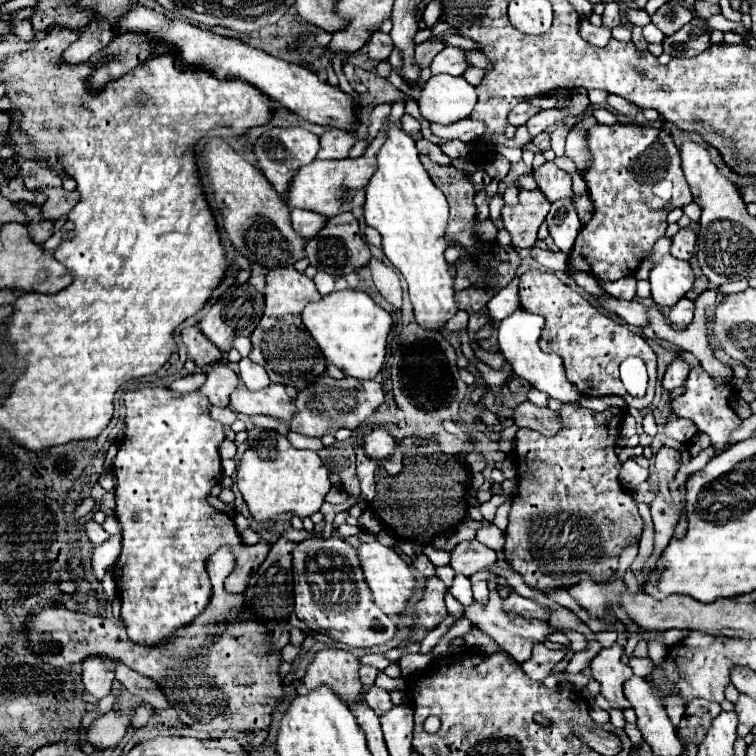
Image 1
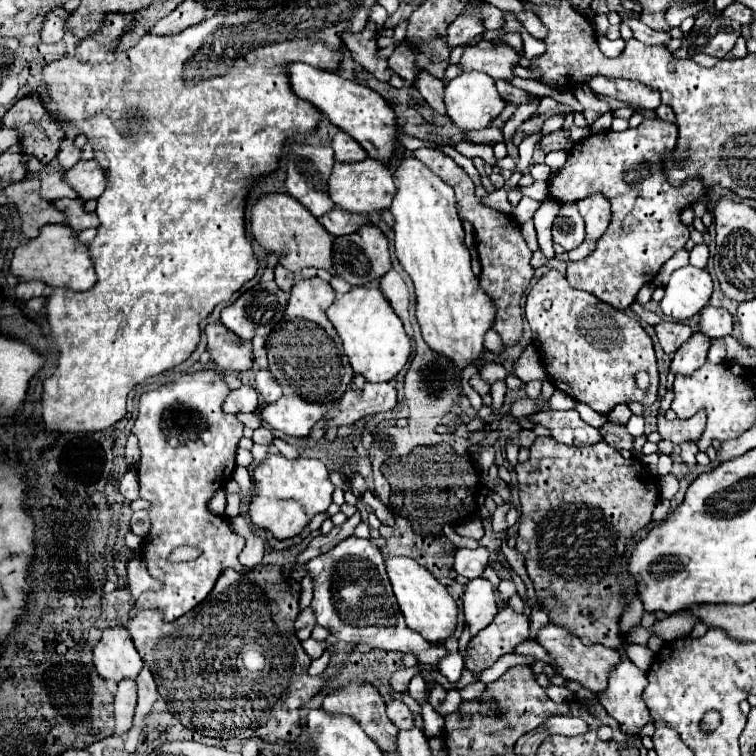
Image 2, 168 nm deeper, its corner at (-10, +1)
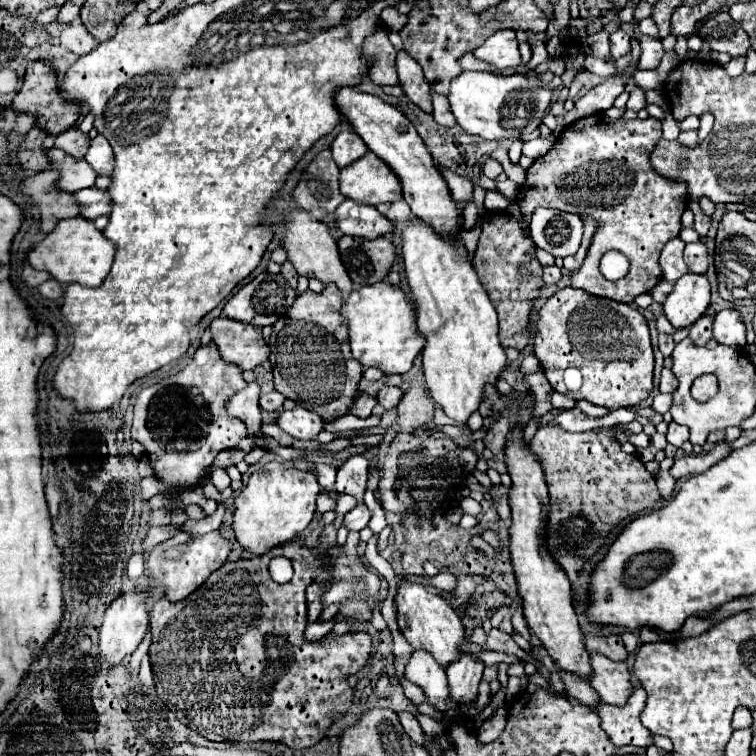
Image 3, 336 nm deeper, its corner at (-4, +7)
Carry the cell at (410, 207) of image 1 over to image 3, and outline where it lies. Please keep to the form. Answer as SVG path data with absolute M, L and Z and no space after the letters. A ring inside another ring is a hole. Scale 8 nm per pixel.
M414 219L402 235L404 247L402 257L406 265L408 285L418 309L418 327L426 337L426 347L422 351L424 359L424 377L428 395L444 409L444 413L456 423L466 423L468 417L478 411L484 399L484 387L496 385L500 373L508 367L508 359L504 347L498 337L498 313L488 299L486 289L482 287L472 263L468 261L468 251L462 241L444 239L434 233L432 227Z

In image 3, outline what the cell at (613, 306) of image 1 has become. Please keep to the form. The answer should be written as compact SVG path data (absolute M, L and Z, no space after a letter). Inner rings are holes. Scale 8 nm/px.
M680 329L680 331L676 331L674 335L664 335L664 333L660 333L658 347L660 347L662 355L664 355L664 357L670 357L670 355L672 355L674 345L676 345L678 341L682 341L684 337L688 337L688 329Z

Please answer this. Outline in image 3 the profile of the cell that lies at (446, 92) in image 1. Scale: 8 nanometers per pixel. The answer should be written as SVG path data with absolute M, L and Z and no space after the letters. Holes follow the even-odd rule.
M464 71L452 81L448 101L458 125L466 133L480 135L490 141L518 139L538 129L552 103L552 89L534 73L502 77L492 73Z

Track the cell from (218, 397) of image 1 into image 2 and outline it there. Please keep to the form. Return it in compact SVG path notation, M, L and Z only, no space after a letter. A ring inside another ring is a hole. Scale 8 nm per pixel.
M250 385L232 389L222 405L224 413L254 413L258 409L258 393Z

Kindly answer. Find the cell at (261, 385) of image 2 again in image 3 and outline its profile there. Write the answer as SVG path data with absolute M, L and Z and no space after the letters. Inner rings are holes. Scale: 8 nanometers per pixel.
M270 391L268 395L262 395L262 397L260 397L260 407L262 407L264 411L280 411L284 401L286 401L286 399L284 399L278 391Z

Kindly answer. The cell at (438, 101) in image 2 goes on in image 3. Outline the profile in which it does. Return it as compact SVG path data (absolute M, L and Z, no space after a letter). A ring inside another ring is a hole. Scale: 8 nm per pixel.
M432 91L432 103L434 103L434 113L432 117L436 119L436 123L444 125L444 127L452 127L456 125L456 119L452 117L452 111L448 109L448 97L438 95Z

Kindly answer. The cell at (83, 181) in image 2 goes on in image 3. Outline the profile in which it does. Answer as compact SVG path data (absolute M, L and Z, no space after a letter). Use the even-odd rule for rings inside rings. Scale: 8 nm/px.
M102 135L92 139L92 145L90 145L90 149L88 149L84 159L98 171L98 175L110 175L112 169L114 169L112 147Z

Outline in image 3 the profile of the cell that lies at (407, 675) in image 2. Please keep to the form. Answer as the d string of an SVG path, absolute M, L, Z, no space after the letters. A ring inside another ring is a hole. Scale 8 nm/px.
M400 675L400 685L404 687L404 693L414 701L414 705L420 705L420 703L424 703L424 701L426 701L426 697L424 697L422 689L420 689L418 685L412 685L404 675Z

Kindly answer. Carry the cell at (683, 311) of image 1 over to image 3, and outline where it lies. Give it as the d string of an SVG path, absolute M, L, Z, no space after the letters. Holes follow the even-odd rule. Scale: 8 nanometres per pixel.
M724 309L714 315L714 339L720 345L728 345L734 349L746 347L746 325L736 309Z

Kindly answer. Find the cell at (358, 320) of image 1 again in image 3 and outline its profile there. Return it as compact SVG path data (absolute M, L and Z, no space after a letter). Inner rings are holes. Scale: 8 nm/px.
M386 281L366 285L358 293L352 291L344 301L342 315L350 323L350 347L356 361L364 367L378 367L384 373L406 373L418 353L424 349L424 337L416 325L416 307L412 299Z

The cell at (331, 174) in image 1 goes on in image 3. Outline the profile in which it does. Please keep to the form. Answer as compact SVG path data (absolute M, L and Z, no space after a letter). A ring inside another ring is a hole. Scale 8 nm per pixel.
M366 153L352 165L340 171L340 191L358 203L378 205L378 203L394 203L402 199L400 179L380 157L374 153Z

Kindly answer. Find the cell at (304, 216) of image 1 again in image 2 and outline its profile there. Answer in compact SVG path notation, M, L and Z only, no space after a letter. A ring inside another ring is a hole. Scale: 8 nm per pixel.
M338 207L330 209L328 215L318 217L318 221L320 221L320 225L322 225L330 235L334 235L334 237L338 237L338 235L348 235L348 233L352 233L352 231L358 231L360 225L368 223L366 217L356 215L356 213L342 211L342 209L338 209Z

